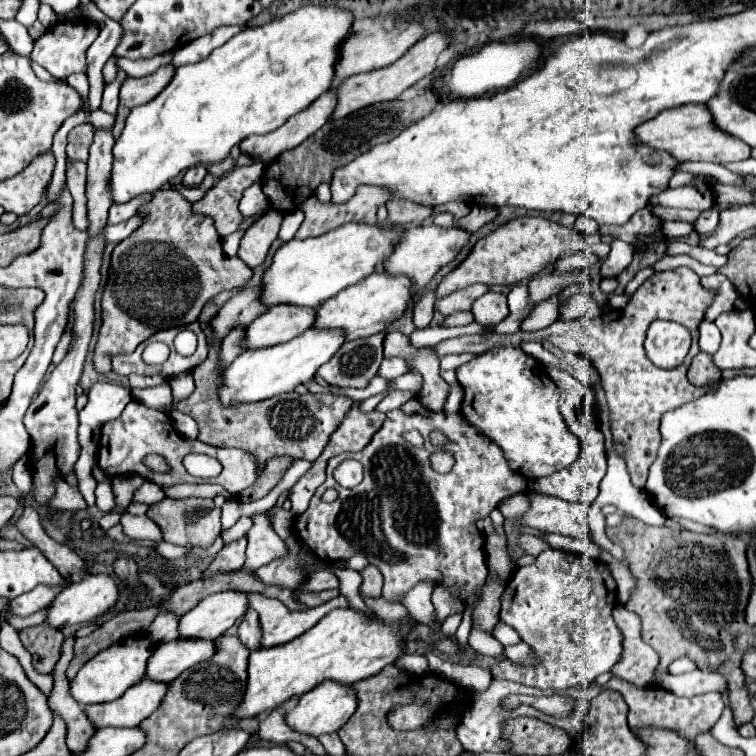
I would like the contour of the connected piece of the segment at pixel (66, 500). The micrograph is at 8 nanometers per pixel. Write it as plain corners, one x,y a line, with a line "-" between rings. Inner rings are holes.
61,480
61,484
57,484
57,488
55,488
53,500
49,500
49,506
55,510
83,510
85,500
75,488
71,488
69,484
65,484

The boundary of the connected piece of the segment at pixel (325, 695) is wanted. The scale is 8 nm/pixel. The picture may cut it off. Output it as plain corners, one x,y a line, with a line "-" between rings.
325,682
325,684
319,684
317,688
313,688
311,692
303,694
299,698
299,702
293,706
293,710
285,714
285,722
295,732
301,732
301,734
319,738
321,734
337,732
351,718
351,714
355,712
355,708
357,708
357,698
355,698
355,692
353,692
351,686

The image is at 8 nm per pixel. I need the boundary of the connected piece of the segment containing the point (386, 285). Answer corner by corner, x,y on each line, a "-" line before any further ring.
373,272
365,280
353,284
351,288
339,292
337,296
325,300
317,308
315,322
311,328
343,328
345,340
357,340
365,336
379,334
387,330
391,322
401,318
401,314
409,306
409,280
403,276
389,276
385,272

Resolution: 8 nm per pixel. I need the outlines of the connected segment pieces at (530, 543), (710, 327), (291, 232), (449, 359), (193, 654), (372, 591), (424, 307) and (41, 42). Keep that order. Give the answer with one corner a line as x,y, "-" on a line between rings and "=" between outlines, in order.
521,535
517,544
524,552
535,557
544,550
550,548
546,542
534,535
=
703,320
699,326
699,346
703,352
707,354
715,354
719,350
721,344
721,332
715,326
715,322
707,322
=
297,210
297,212
293,212
293,214
287,214
285,220
283,220
283,224
281,224
279,240
289,242
289,240
295,236
295,232
299,230
301,222
303,222
303,212
301,212
301,210
=
449,354
449,356
443,356
443,358
441,358
441,370
455,370
455,368
459,368
461,364
469,362
471,358
473,358
471,354
457,354
457,356
=
171,640
155,648
147,660
145,678
155,682
171,682
189,666
195,666
213,656
215,644
211,640
=
373,564
365,566
365,570
361,572
361,578
363,578
363,582
361,582
359,594
367,596
367,598
379,598
381,588
383,588
383,576
381,576
379,568
=
429,290
425,296
421,296
421,300
415,304
413,308
413,324
417,328
425,328
429,326
431,318
433,318
433,304
435,304
435,298
437,298
437,292
435,290
=
55,24
35,42
35,62
45,66
51,74
85,72
85,52
97,34
99,28
93,28
91,24

